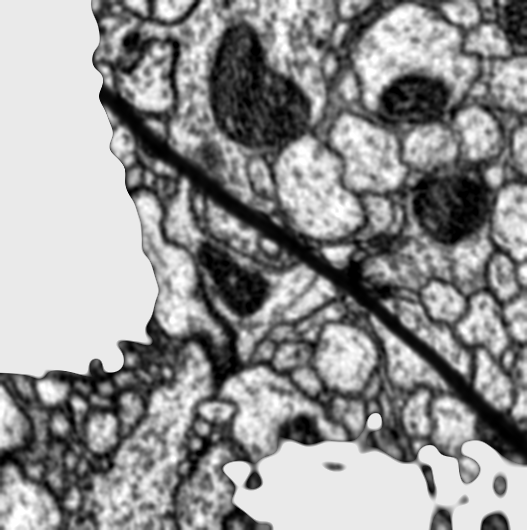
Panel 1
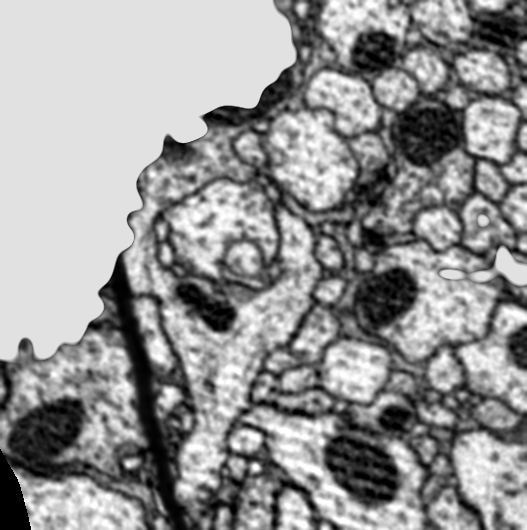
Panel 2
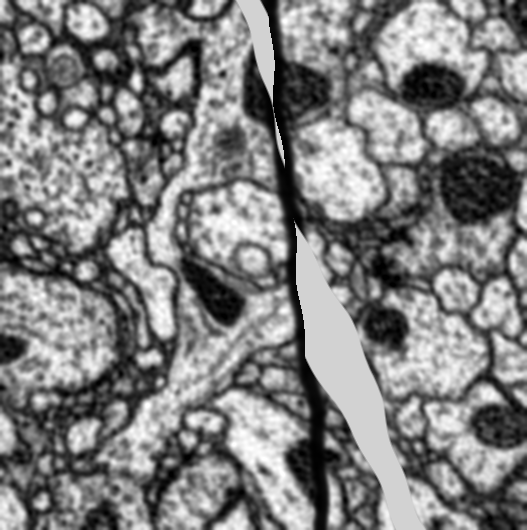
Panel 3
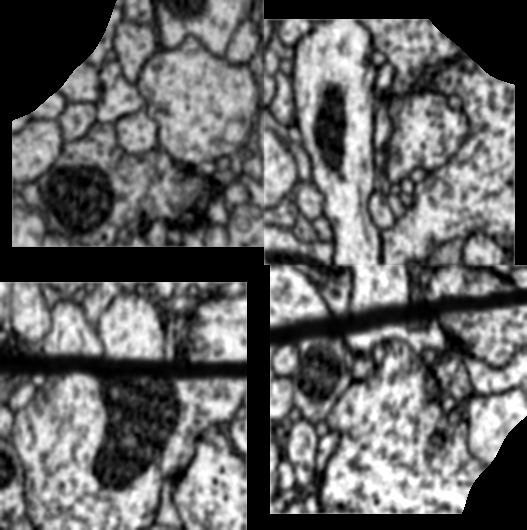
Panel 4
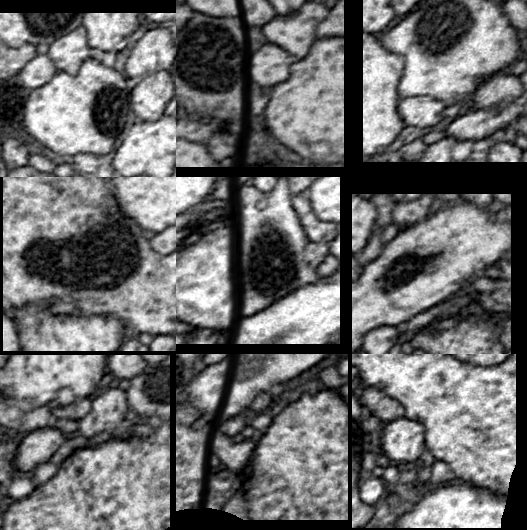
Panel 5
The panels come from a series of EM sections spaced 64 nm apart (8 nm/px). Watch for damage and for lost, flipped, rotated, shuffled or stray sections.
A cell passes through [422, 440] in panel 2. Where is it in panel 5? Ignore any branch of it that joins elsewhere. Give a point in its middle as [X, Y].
[507, 157]

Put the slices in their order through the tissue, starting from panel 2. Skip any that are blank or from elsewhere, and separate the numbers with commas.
2, 3, 1, 4, 5

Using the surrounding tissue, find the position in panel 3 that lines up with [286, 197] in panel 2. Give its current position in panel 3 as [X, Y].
[306, 206]

